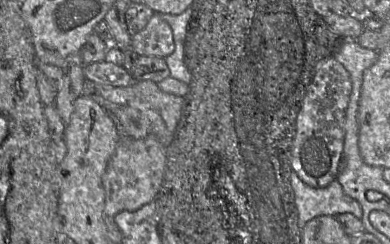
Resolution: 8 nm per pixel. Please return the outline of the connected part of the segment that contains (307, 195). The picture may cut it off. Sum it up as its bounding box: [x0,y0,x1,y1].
[291,170,363,228]

